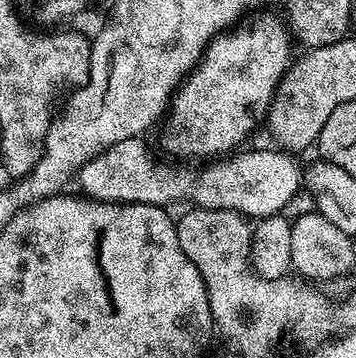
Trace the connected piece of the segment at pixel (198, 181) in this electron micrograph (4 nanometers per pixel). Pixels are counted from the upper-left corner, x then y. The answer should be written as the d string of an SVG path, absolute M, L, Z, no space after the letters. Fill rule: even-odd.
M142 137L124 139L110 146L105 151L99 152L99 157L94 157L82 170L76 173L76 185L78 185L87 198L96 201L117 201L125 203L135 201L145 205L160 205L170 207L173 201L190 201L191 206L200 209L231 209L234 213L240 213L247 219L261 219L263 217L276 217L283 212L282 209L294 196L298 189L303 188L304 173L293 161L293 156L285 152L273 153L270 149L254 149L251 153L239 152L237 155L227 156L225 159L215 160L207 169L173 169L162 161L150 157L150 149L145 145Z

